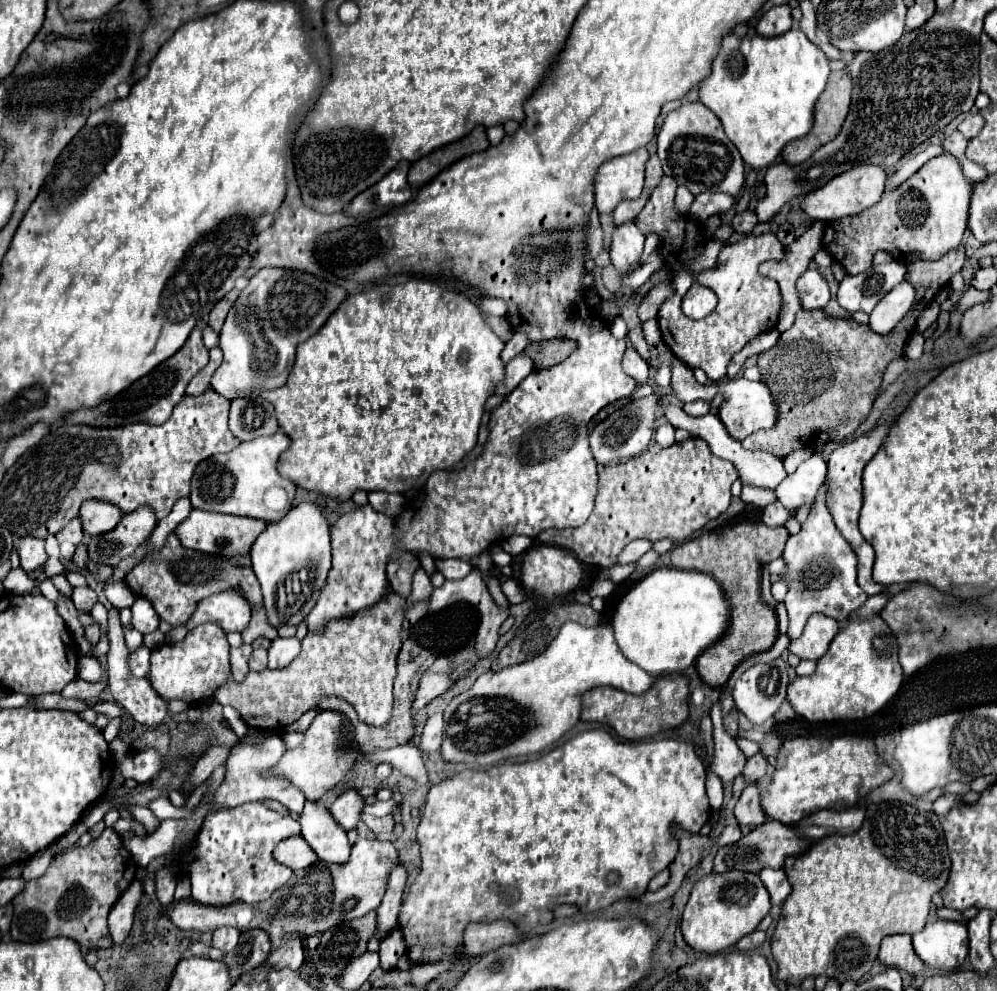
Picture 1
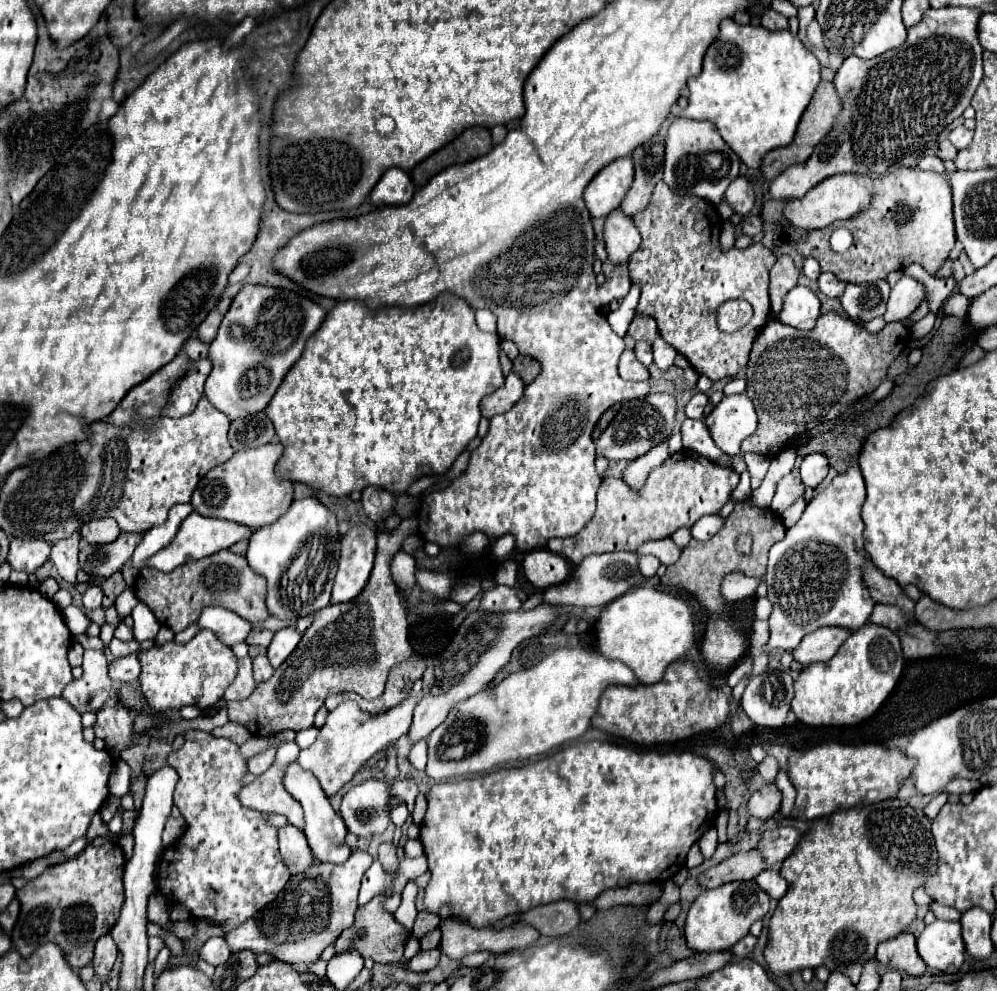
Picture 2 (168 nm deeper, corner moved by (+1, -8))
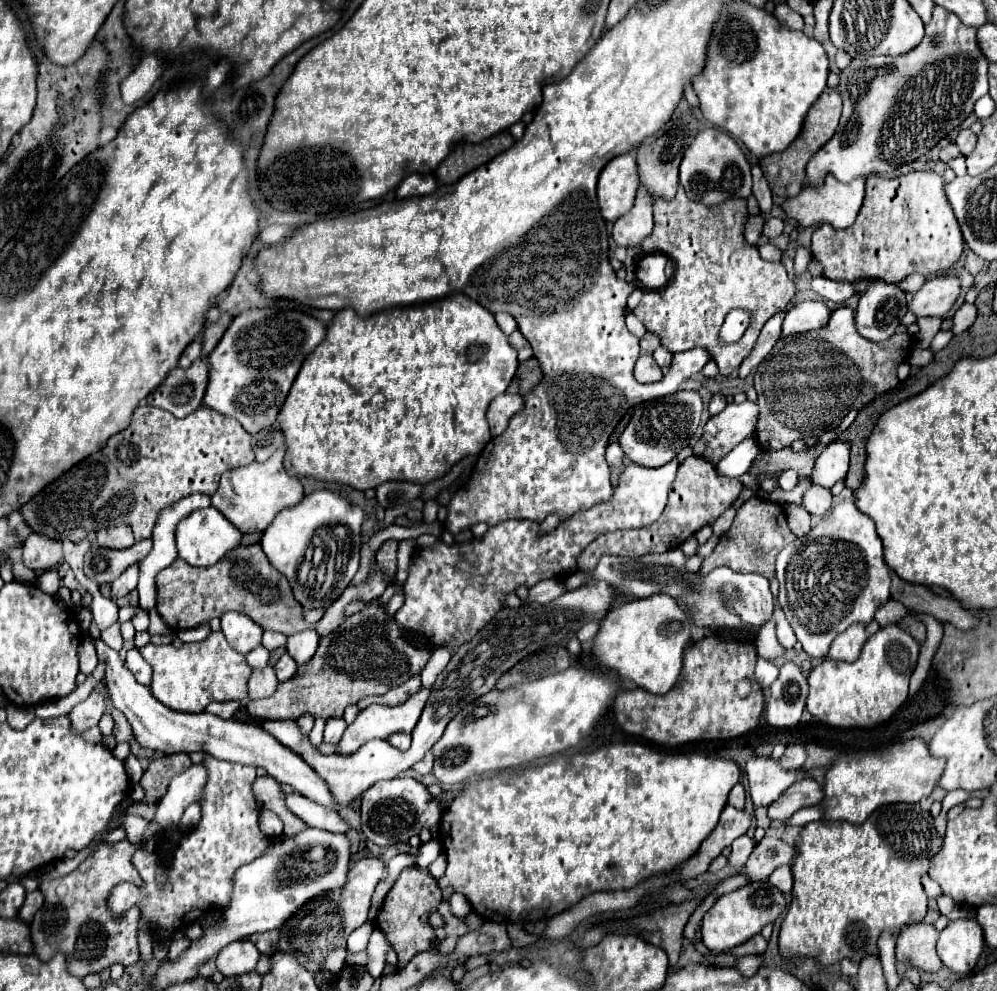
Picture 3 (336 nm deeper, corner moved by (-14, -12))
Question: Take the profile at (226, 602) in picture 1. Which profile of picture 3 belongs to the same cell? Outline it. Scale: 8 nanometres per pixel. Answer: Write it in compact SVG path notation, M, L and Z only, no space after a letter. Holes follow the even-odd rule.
M235 611L225 613L221 617L221 631L223 631L227 643L243 655L249 653L251 649L255 649L257 645L261 645L263 629L241 613L235 613Z

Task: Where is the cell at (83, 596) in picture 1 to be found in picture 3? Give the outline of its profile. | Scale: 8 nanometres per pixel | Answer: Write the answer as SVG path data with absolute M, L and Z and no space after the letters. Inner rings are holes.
M133 563L127 571L123 571L123 575L119 575L111 583L113 599L119 599L119 597L125 597L127 593L131 593L137 587L137 579L139 579L139 563Z

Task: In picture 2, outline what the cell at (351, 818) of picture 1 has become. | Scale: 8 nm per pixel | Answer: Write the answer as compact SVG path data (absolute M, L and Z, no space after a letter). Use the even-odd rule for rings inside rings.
M368 779L352 787L340 805L346 829L358 837L384 833L390 823L390 783Z

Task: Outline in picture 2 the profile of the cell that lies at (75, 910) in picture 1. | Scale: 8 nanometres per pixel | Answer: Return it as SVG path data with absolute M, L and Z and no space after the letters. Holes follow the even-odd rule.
M106 841L100 847L86 845L76 857L46 869L38 879L16 891L16 897L20 899L20 917L12 931L16 951L28 957L40 945L56 943L74 969L86 967L94 957L98 937L112 929L124 903L124 865L124 853L118 845L114 847L112 841Z

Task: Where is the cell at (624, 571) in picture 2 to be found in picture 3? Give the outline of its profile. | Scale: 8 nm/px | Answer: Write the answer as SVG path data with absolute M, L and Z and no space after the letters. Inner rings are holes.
M677 547L671 551L665 551L661 555L643 555L639 559L627 559L627 557L615 557L615 555L603 555L591 573L589 581L607 581L611 583L621 595L629 595L631 599L647 599L653 593L665 593L671 595L677 603L685 605L693 623L697 627L711 627L711 629L745 629L745 631L759 631L773 613L773 595L769 591L769 581L757 573L737 573L729 567L717 567L701 577L701 571L687 573L685 571L687 555Z

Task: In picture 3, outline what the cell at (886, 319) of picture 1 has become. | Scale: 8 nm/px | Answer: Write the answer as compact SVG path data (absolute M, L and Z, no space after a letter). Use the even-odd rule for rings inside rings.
M939 275L915 293L909 311L917 317L945 317L961 293L961 279L955 275Z

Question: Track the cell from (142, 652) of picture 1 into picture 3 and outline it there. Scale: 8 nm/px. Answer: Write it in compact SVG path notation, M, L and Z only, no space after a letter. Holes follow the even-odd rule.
M129 649L127 651L127 659L125 659L127 669L135 675L137 683L141 685L149 685L151 683L151 667L149 663L141 657L141 653L137 649Z

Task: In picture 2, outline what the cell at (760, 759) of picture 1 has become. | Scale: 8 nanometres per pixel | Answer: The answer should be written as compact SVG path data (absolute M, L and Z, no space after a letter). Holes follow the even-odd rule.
M766 757L760 765L758 765L758 773L762 775L764 781L774 781L776 773L778 773L778 763L774 757Z

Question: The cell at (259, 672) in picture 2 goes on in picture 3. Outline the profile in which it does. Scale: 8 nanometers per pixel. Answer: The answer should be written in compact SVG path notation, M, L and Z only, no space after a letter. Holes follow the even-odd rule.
M283 653L281 659L275 663L277 679L279 679L279 681L287 681L287 679L291 679L291 677L295 675L295 671L297 671L297 663L295 663L295 659L293 659L289 653Z

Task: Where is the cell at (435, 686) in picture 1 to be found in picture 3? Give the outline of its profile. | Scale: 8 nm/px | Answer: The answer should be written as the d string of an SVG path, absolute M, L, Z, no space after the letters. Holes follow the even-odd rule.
M421 687L415 695L411 695L407 701L403 701L401 705L395 705L395 707L387 707L387 705L369 705L367 709L363 709L357 719L347 727L343 739L339 741L339 747L337 747L337 753L341 755L351 755L355 753L365 741L369 739L387 739L389 735L397 733L397 731L405 731L405 733L411 733L413 727L417 725L419 721L419 715L425 707L425 701L429 697L429 689Z

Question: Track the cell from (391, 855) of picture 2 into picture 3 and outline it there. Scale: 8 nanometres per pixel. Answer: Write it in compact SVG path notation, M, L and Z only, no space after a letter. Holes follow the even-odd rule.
M407 867L401 871L401 875L397 877L395 885L391 887L391 891L385 897L385 903L377 915L375 925L379 929L383 929L383 933L387 935L391 947L397 953L399 959L399 969L403 969L417 953L429 951L437 945L437 937L433 927L429 925L429 915L433 911L437 911L439 903L441 903L441 889L437 887L435 879L429 875L429 871L425 869L415 869L415 867Z

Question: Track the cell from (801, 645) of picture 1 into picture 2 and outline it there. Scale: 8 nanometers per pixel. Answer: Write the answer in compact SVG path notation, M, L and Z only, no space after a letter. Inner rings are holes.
M820 627L808 633L802 643L792 651L794 659L802 665L812 665L818 661L828 661L836 655L838 647L848 639L850 631L842 627Z

